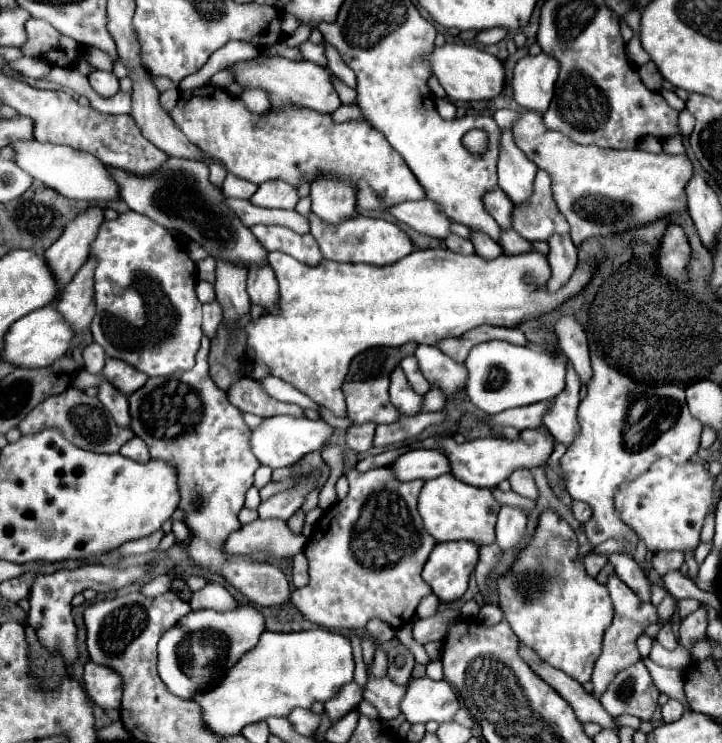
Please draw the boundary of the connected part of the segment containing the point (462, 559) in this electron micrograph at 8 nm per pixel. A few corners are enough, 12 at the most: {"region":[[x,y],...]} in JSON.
{"region":[[437,543],[423,579],[457,601],[479,559],[475,543]]}

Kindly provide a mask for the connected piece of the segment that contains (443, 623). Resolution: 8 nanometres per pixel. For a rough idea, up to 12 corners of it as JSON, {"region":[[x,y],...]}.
{"region":[[443,611],[413,623],[417,643],[445,637],[447,623],[459,611]]}

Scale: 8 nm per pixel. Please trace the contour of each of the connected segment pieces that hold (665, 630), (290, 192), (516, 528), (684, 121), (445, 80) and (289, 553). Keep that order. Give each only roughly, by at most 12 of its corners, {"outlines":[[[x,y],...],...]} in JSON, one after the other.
{"outlines":[[[671,625],[659,629],[657,641],[665,649],[675,649],[677,639]],[[273,179],[259,185],[257,207],[295,209],[297,189]],[[501,505],[499,547],[515,547],[525,533],[527,515],[521,507]],[[687,109],[679,113],[679,133],[683,137],[693,131],[693,115]],[[445,43],[427,57],[451,101],[503,93],[503,63]],[[255,519],[233,531],[223,551],[251,555],[269,549],[287,559],[307,537],[285,521]]]}

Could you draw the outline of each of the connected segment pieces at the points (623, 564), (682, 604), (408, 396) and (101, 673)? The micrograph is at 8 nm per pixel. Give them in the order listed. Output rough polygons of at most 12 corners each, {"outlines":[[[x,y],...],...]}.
{"outlines":[[[611,553],[615,575],[641,599],[651,599],[651,581],[631,555]],[[681,599],[677,603],[679,619],[685,619],[701,603],[695,599]],[[401,367],[391,373],[391,403],[403,415],[417,415],[417,395]],[[89,661],[85,691],[101,709],[119,709],[117,671]]]}

